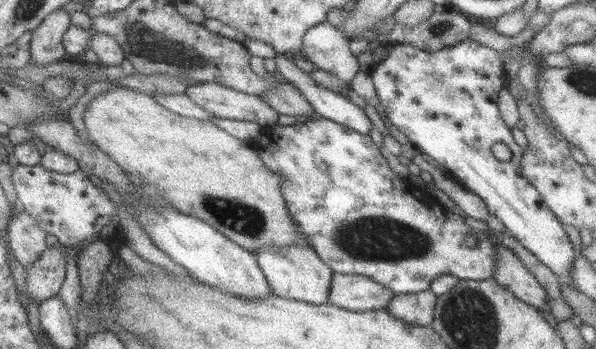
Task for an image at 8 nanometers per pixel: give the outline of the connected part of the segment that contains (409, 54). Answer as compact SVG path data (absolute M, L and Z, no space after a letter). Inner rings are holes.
M472 38L458 45L451 45L440 51L426 51L418 46L397 43L389 50L389 56L372 69L375 84L381 97L381 104L393 125L396 125L422 154L434 157L449 174L467 186L473 193L480 195L496 216L524 247L533 252L544 265L550 267L562 284L571 285L571 265L577 257L574 247L565 233L565 227L559 217L548 208L540 196L540 189L524 176L524 156L526 151L514 139L514 131L508 127L500 113L500 91L509 83L503 53L482 45ZM496 143L507 144L512 152L511 161L502 161L496 157Z

